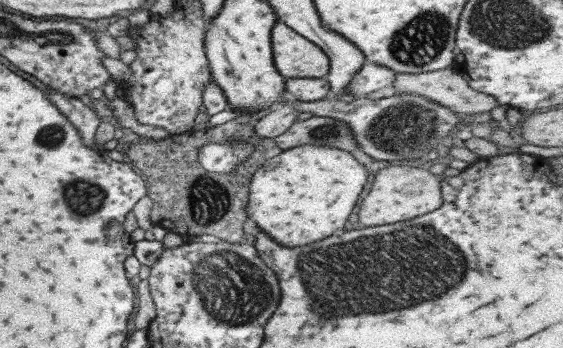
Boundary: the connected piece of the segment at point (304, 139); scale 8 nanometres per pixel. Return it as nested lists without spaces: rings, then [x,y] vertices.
[[[312,116],[308,120],[292,123],[283,134],[273,140],[282,151],[301,145],[336,148],[348,153],[358,149],[350,127],[334,118]]]

